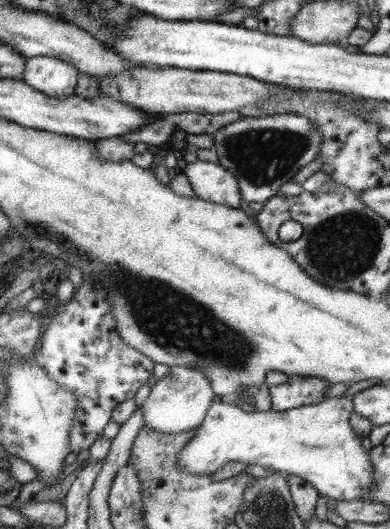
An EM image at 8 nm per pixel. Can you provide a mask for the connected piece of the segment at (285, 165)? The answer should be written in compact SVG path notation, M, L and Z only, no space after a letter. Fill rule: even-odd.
M273 115L273 117L241 117L223 125L211 135L213 149L217 151L217 165L227 169L239 185L243 201L265 205L271 197L279 195L279 187L295 177L295 173L315 159L319 151L321 133L301 115Z

